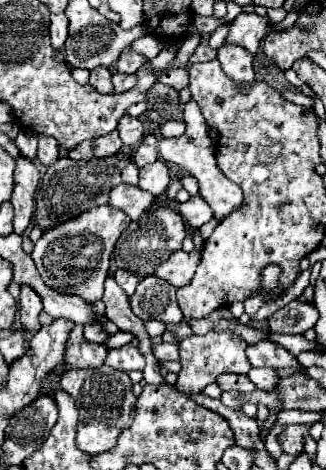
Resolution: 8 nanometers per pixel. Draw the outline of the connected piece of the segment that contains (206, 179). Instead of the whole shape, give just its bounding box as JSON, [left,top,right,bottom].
[158,100,242,220]

